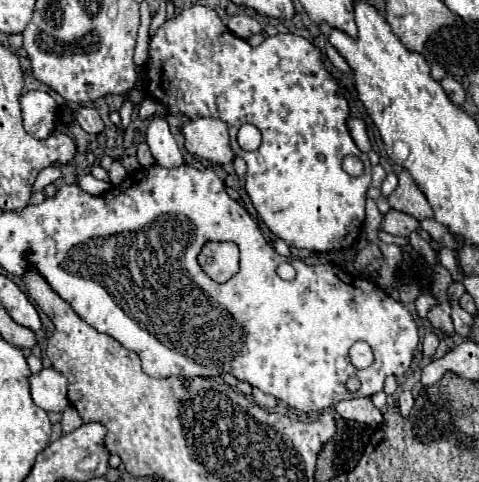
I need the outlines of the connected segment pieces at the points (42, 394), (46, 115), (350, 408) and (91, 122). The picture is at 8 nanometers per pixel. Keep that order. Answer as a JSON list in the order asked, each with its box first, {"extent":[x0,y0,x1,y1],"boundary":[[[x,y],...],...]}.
[{"extent":[30,368,68,412],"boundary":[[[44,368],[40,374],[30,376],[32,400],[46,412],[64,412],[68,406],[68,382],[54,368]]]},{"extent":[20,90,56,138],"boundary":[[[30,90],[20,96],[24,128],[34,138],[48,138],[56,122],[56,102],[50,94]]]},{"extent":[334,398,378,428],"boundary":[[[354,398],[338,402],[334,408],[342,418],[368,424],[372,428],[378,428],[378,408],[370,402],[370,398]]]},{"extent":[76,106,104,134],"boundary":[[[80,106],[76,110],[76,120],[82,126],[82,130],[88,132],[88,134],[100,134],[104,130],[100,114],[94,108],[90,108],[90,106]]]}]

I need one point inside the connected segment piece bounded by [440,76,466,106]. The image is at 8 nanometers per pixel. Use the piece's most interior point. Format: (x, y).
(455, 90)

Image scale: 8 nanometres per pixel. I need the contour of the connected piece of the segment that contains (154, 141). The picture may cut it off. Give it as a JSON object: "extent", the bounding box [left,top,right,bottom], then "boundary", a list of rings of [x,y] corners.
{"extent":[146,116,184,168],"boundary":[[[154,116],[148,132],[146,132],[146,142],[150,146],[152,156],[156,158],[156,162],[164,168],[176,168],[184,164],[184,158],[180,154],[180,150],[176,148],[176,140],[170,134],[170,126],[166,122],[166,118],[162,116]]]}

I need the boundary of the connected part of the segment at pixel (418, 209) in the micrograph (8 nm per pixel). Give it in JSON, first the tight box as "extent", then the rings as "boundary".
{"extent":[388,170,432,220],"boundary":[[[402,170],[402,174],[398,176],[400,184],[398,188],[388,196],[388,202],[394,210],[400,210],[404,214],[410,214],[418,220],[424,218],[432,218],[432,208],[426,200],[426,196],[418,190],[418,186],[414,184],[414,180],[410,178],[410,174],[406,170]]]}

